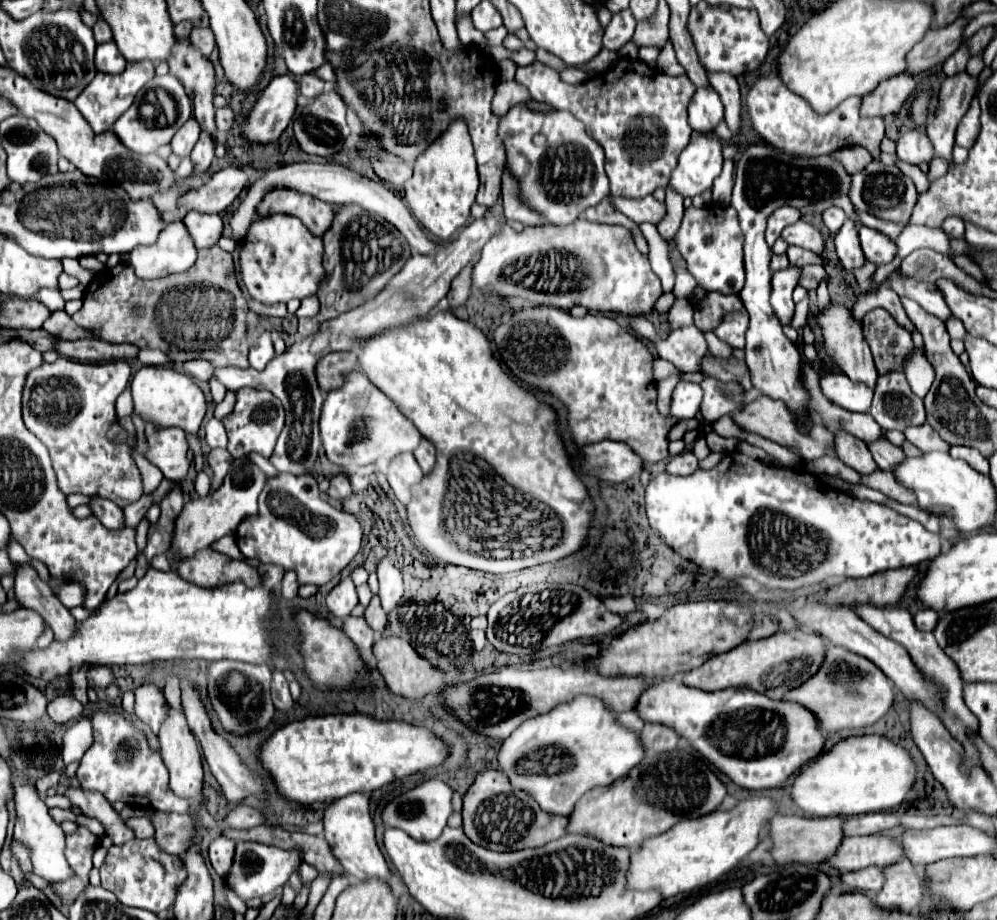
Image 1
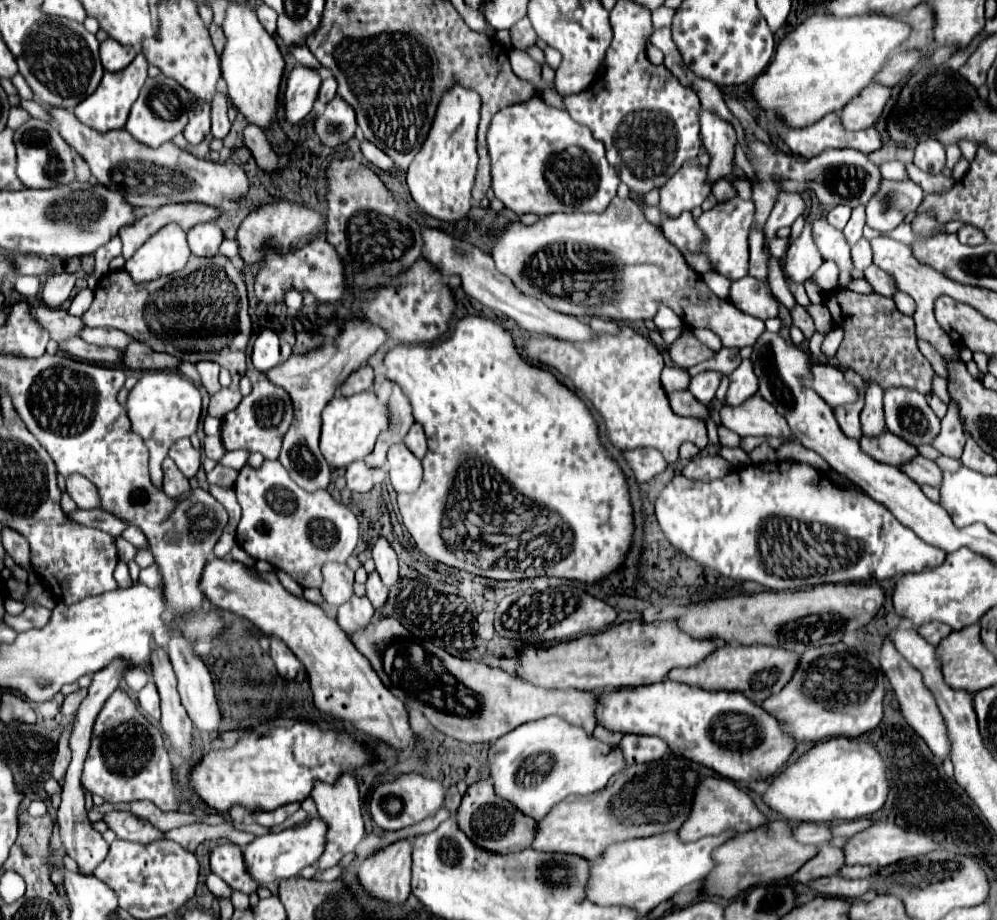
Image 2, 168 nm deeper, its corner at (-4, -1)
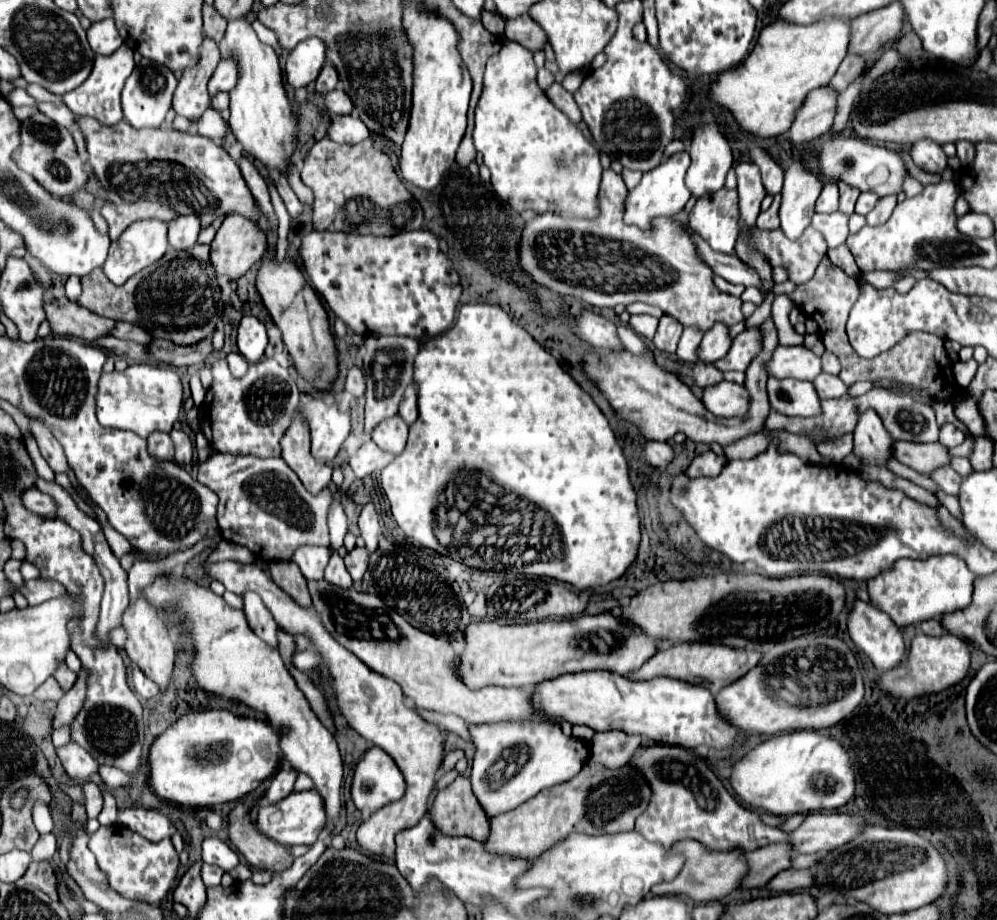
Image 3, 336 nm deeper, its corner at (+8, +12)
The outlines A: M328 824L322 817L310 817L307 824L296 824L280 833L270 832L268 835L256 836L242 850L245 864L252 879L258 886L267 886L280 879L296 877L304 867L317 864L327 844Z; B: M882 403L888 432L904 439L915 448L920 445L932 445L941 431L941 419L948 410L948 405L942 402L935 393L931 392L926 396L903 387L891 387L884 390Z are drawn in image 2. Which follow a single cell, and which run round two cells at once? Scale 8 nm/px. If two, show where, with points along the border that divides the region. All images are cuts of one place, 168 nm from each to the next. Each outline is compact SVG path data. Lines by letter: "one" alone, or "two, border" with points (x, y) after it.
A: one
B: two, border (926, 396), (926, 402), (940, 419)

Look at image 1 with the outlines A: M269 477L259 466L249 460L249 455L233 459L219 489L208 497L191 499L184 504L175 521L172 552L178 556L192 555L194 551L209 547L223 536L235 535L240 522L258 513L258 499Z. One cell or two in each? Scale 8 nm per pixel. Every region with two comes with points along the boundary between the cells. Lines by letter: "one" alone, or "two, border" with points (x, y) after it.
A: one

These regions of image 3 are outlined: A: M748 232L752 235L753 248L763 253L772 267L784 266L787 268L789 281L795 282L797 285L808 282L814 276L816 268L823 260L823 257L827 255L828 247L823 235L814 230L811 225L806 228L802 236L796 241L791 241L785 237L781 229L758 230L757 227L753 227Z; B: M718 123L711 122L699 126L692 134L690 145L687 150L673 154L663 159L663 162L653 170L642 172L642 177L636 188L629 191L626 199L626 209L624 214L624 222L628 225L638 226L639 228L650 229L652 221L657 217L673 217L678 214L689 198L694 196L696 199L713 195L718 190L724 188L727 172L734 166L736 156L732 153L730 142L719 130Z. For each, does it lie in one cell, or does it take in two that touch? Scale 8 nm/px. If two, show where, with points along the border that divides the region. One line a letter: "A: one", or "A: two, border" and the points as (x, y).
A: one
B: two, border (687, 150), (689, 165), (683, 180), (692, 195)

